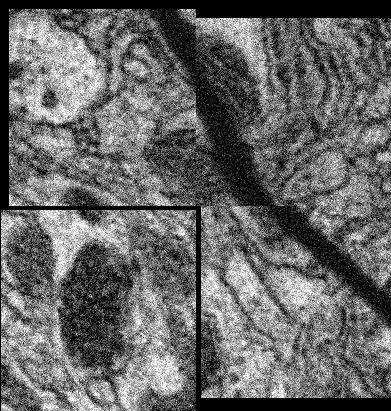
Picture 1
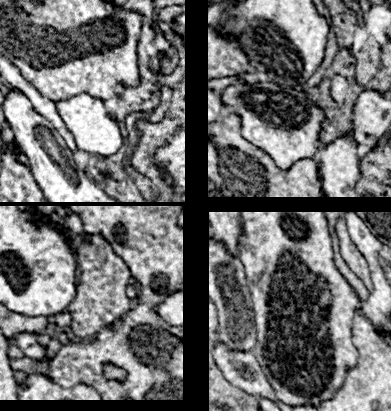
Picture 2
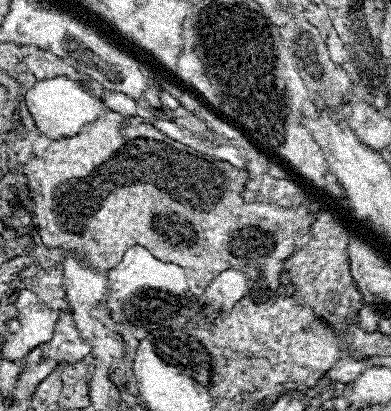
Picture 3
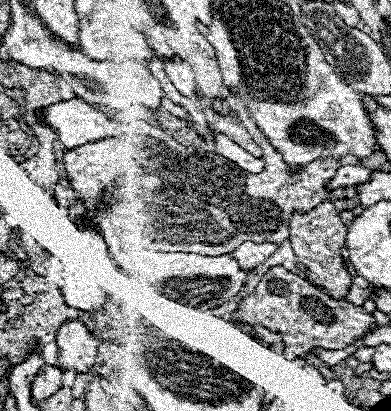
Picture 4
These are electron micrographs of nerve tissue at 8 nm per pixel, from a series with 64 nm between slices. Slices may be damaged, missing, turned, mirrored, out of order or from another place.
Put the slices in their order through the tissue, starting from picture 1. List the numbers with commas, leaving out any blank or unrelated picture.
1, 4, 2, 3

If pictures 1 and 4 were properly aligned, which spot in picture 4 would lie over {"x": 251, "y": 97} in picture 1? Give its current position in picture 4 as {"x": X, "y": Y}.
{"x": 158, "y": 376}

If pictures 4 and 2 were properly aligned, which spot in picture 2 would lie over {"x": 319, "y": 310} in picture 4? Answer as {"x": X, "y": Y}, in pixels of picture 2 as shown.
{"x": 124, "y": 239}

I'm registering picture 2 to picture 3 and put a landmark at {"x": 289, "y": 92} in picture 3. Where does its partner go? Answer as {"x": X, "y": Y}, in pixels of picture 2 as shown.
{"x": 269, "y": 292}

